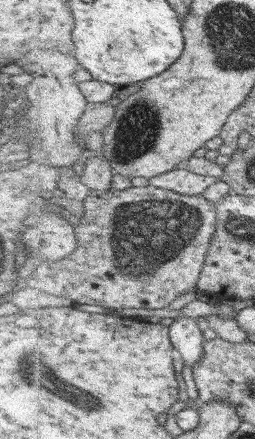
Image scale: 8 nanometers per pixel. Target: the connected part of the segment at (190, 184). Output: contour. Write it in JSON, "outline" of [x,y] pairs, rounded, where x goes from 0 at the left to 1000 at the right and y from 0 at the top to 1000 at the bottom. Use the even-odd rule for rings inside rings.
{"outline":[[[690,385],[682,390],[600,403],[592,424],[616,424],[725,446],[796,444],[820,424],[851,412],[851,403],[796,403],[741,394],[733,385]]]}

